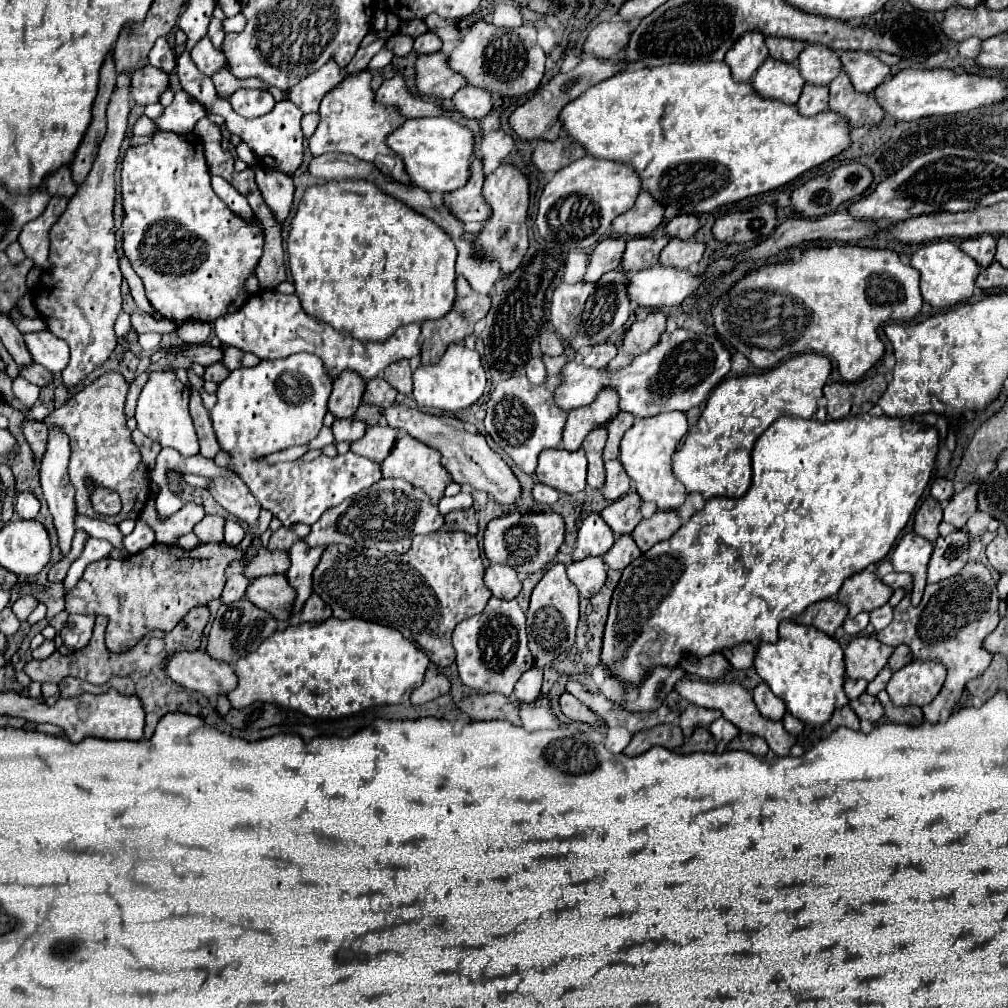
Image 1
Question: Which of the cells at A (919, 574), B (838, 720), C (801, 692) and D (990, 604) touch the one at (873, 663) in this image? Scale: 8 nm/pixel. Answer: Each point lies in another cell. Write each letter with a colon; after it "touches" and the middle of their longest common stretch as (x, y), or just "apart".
A: apart
B: apart
C: touches (843, 663)
D: touches (884, 643)

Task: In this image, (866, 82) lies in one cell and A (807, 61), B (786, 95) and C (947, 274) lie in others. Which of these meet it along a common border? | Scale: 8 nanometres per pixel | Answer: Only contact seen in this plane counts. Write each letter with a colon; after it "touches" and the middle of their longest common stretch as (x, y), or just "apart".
A: touches (841, 62)
B: apart
C: apart

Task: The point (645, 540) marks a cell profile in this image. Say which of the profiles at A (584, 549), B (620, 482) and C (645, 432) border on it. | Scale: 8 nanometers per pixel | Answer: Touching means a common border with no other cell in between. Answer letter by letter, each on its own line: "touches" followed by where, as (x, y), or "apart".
A: apart
B: apart
C: touches (667, 510)

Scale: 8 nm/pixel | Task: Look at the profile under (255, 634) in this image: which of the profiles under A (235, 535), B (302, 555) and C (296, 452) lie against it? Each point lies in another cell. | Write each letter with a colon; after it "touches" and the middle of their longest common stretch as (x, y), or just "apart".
A: apart
B: apart
C: apart

